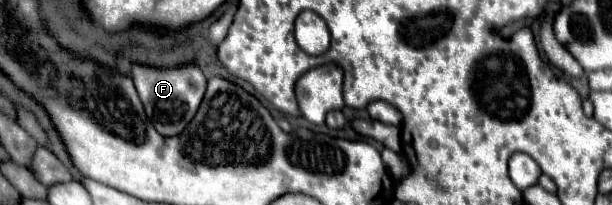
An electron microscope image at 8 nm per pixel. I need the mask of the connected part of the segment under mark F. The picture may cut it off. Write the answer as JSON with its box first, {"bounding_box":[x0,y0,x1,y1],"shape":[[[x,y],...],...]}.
{"bounding_box":[132,65,206,137],"shape":[[[134,65],[132,79],[148,119],[152,121],[154,129],[164,137],[180,135],[186,129],[186,125],[196,115],[206,91],[206,77],[196,65],[188,65],[184,69],[150,69],[142,65]]]}

